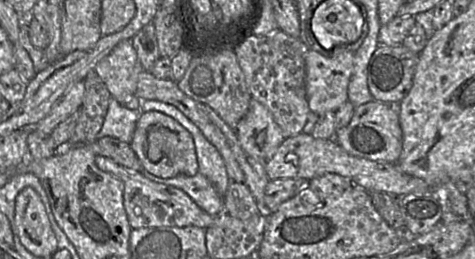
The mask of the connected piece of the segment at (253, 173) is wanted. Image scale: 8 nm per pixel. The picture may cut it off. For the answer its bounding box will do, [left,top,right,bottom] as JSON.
[231,142,270,216]

